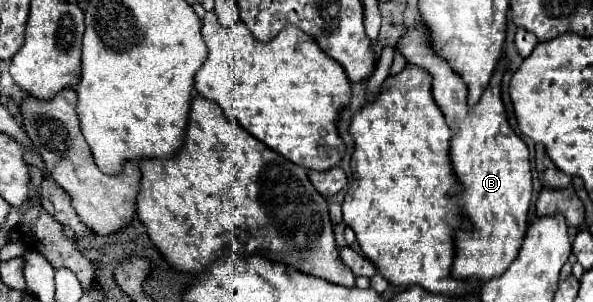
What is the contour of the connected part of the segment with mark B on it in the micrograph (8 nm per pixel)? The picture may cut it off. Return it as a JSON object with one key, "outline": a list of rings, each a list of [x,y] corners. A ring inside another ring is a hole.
{"outline":[[[418,19],[412,29],[404,31],[398,39],[398,51],[406,57],[406,63],[428,69],[432,77],[432,97],[454,133],[450,139],[450,155],[454,173],[462,183],[458,199],[474,229],[456,233],[456,259],[452,273],[458,279],[486,283],[506,271],[516,259],[528,225],[528,207],[532,197],[528,147],[510,127],[500,93],[502,75],[508,69],[508,57],[500,59],[480,101],[470,107],[468,85],[460,75],[456,75],[456,71],[452,71],[450,63],[442,59],[442,55],[432,51],[432,45],[428,43],[428,27],[424,27],[422,19]]]}

